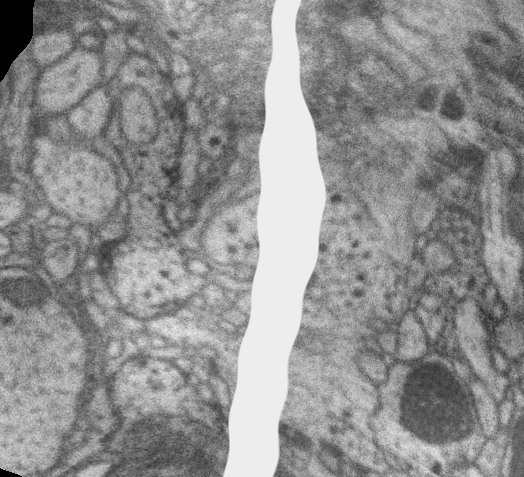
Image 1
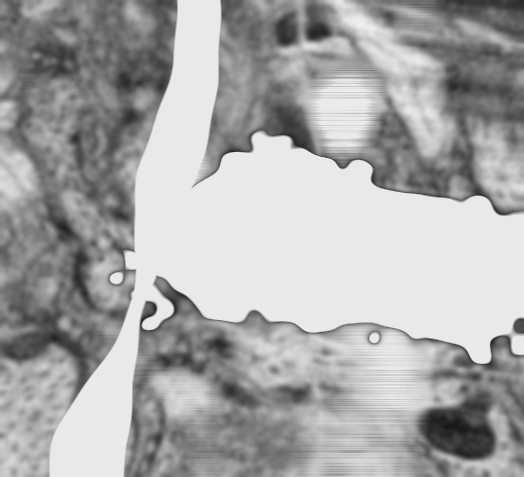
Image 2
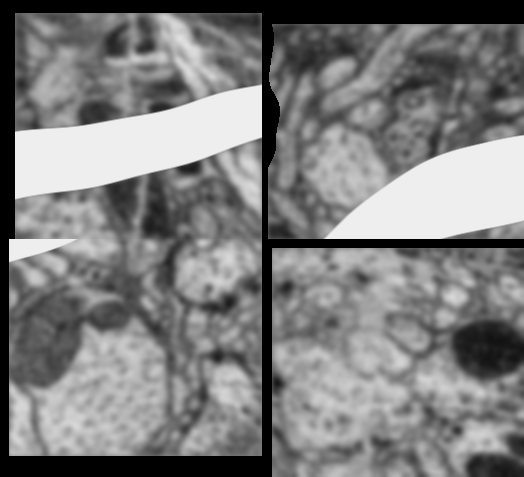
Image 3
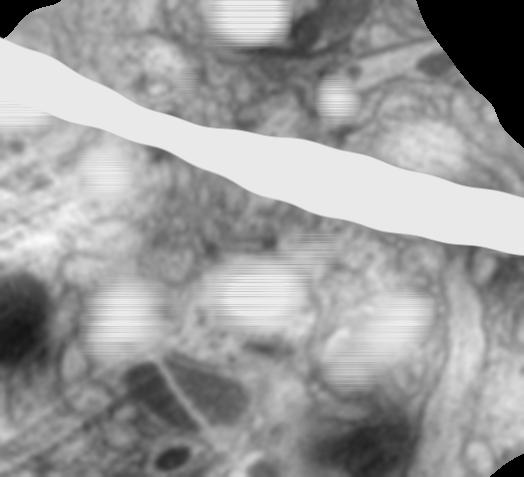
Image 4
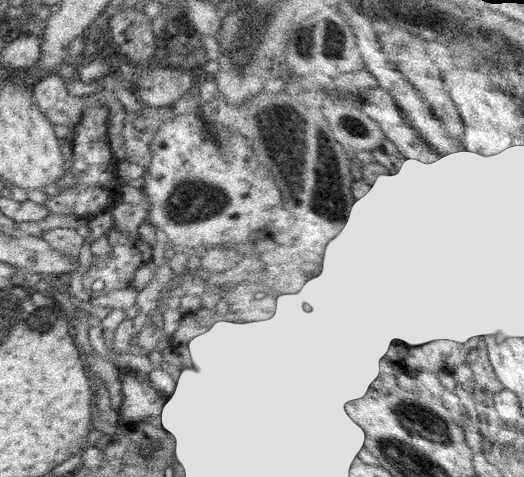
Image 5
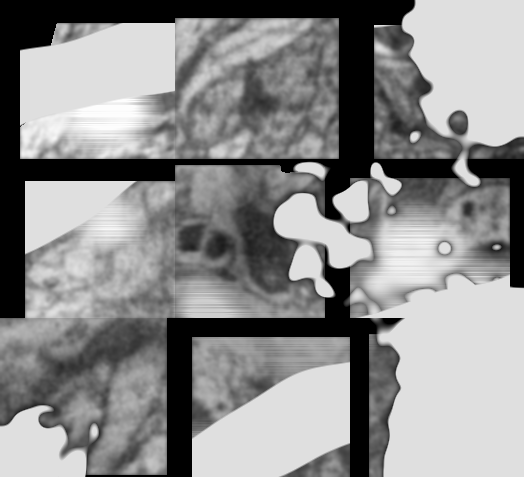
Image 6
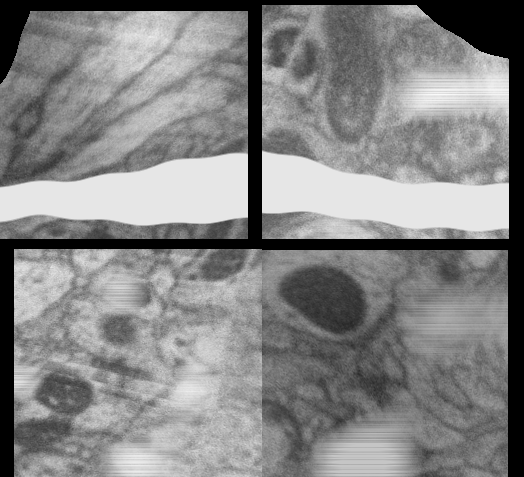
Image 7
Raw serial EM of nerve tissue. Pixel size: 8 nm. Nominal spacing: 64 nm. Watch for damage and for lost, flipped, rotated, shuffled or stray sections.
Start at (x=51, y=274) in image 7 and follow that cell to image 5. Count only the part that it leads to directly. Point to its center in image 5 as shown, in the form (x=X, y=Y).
(x=519, y=353)

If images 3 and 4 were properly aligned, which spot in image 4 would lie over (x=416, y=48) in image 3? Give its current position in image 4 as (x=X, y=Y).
(x=451, y=321)

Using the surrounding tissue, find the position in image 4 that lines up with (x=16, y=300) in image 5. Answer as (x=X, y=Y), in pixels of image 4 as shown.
(x=337, y=30)

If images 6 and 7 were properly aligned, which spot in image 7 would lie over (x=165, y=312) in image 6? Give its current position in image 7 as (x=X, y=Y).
(x=266, y=413)

